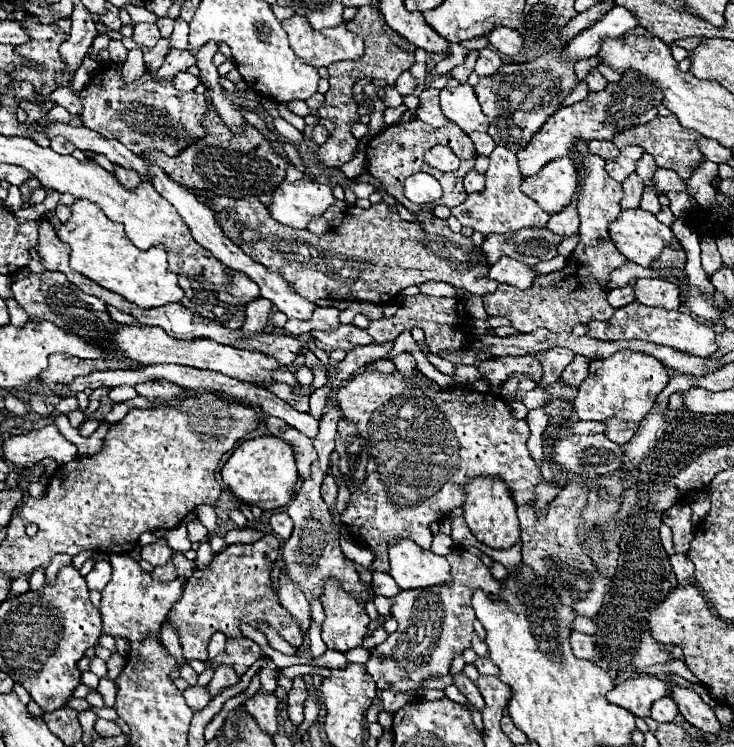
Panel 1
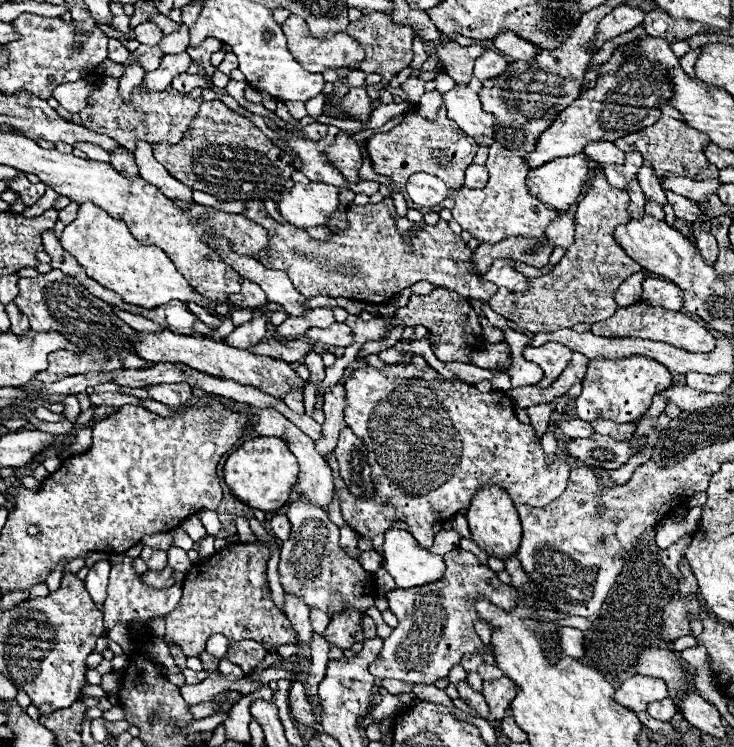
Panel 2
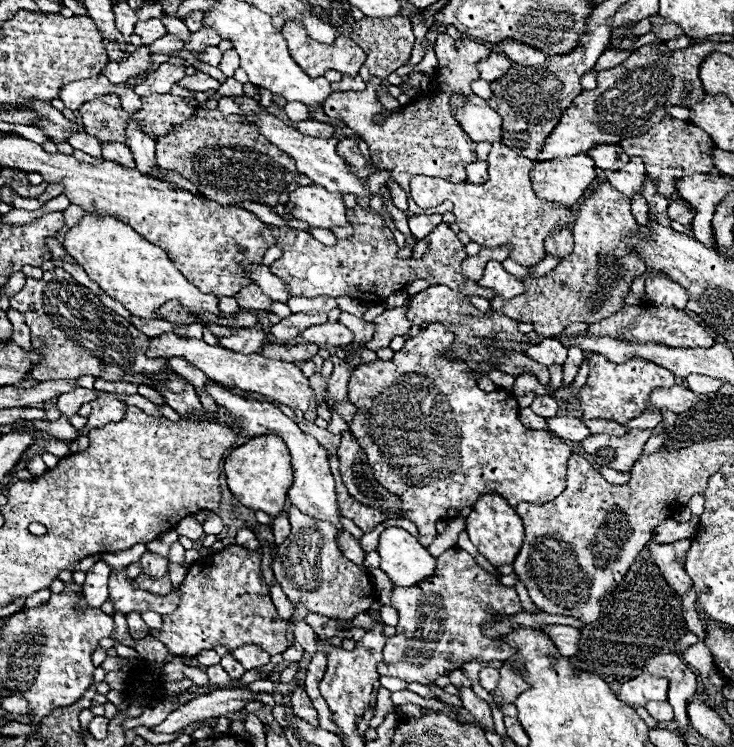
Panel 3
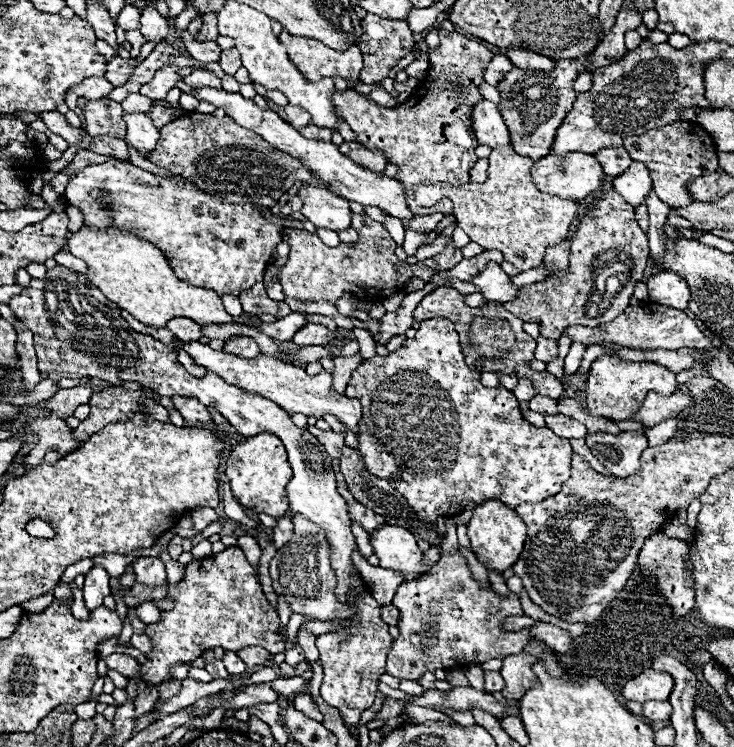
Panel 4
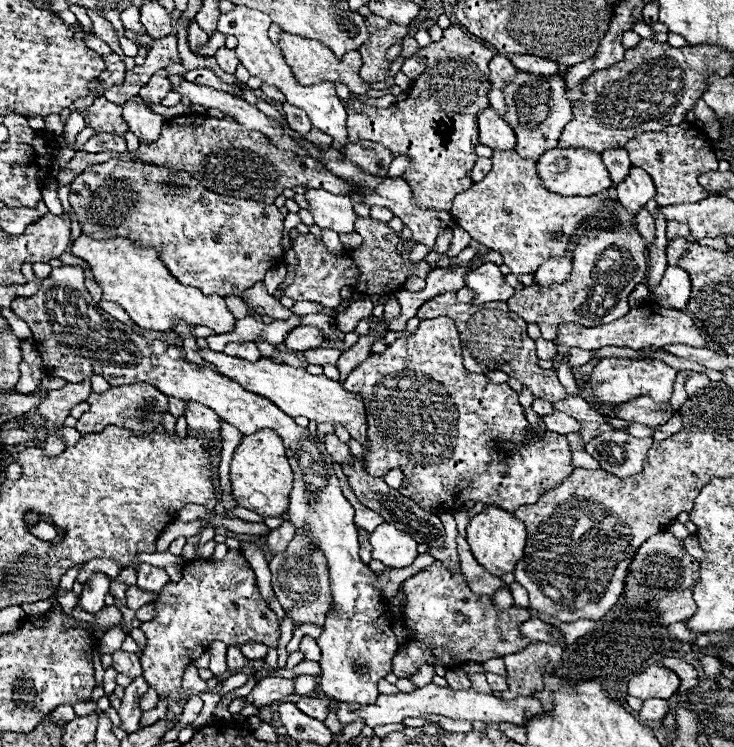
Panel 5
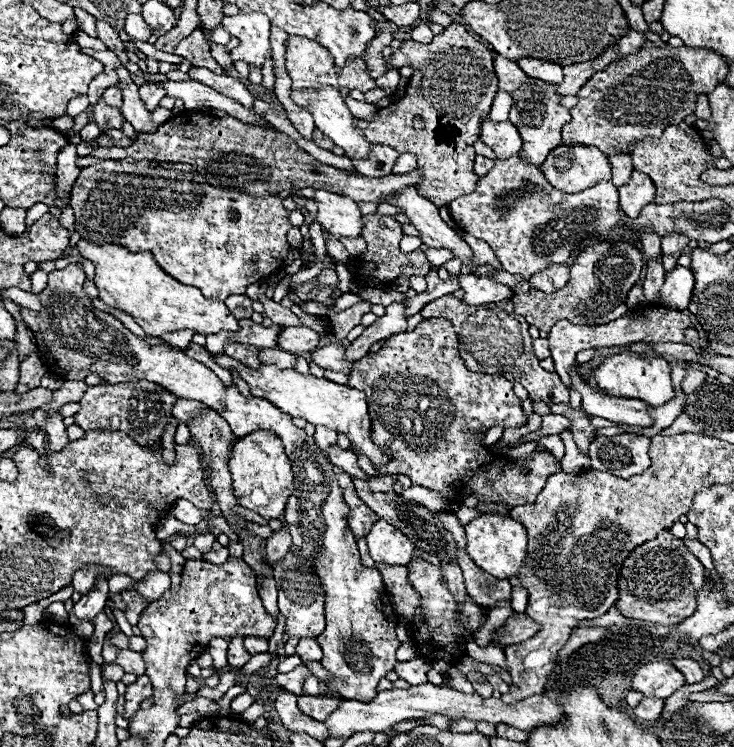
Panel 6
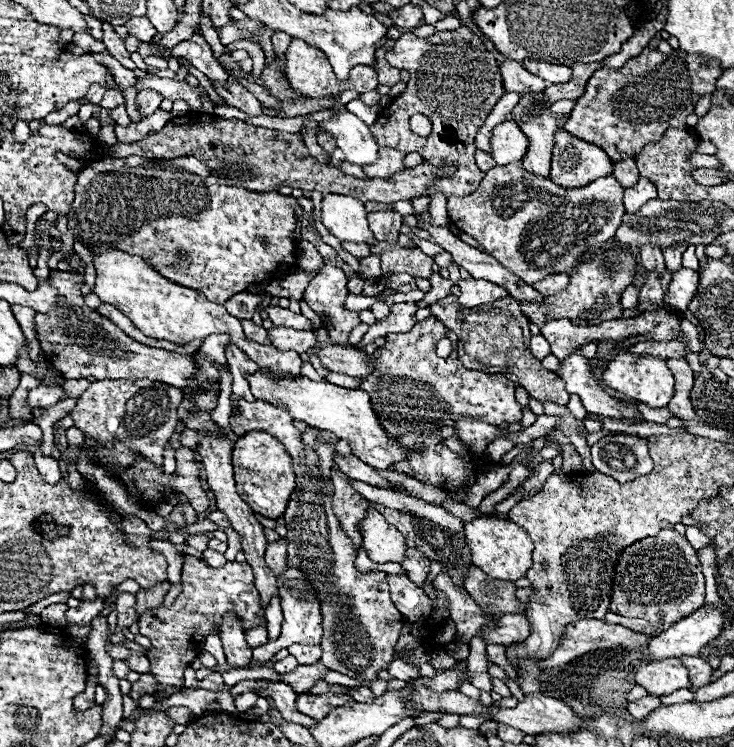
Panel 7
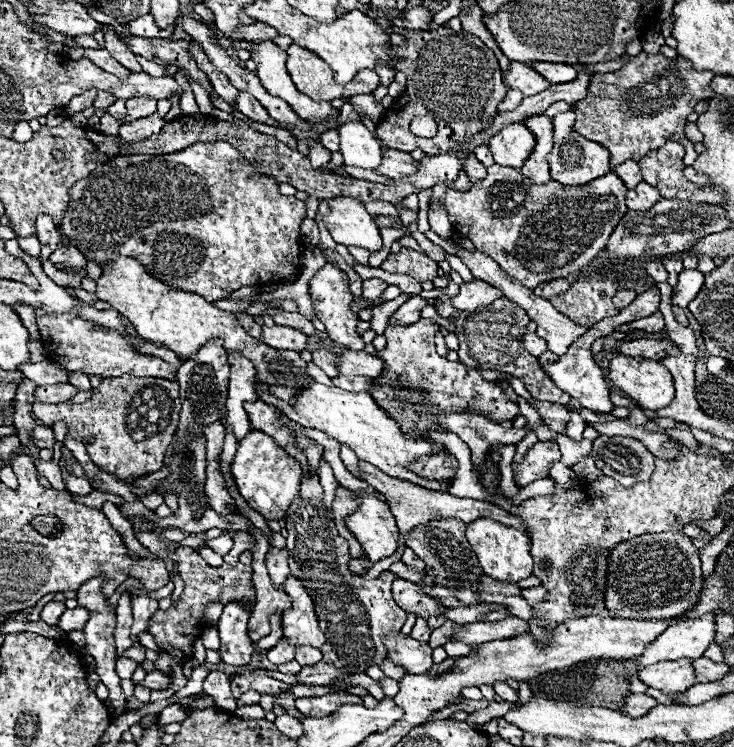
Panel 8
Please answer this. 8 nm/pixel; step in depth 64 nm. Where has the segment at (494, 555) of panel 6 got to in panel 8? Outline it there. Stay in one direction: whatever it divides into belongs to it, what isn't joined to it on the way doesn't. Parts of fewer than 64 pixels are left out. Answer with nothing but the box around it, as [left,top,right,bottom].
[466,518,534,582]

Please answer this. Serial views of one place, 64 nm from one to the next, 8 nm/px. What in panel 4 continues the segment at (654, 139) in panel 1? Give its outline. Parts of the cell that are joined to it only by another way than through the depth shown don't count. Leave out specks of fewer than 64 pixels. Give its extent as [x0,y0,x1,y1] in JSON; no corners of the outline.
[624,122,718,206]

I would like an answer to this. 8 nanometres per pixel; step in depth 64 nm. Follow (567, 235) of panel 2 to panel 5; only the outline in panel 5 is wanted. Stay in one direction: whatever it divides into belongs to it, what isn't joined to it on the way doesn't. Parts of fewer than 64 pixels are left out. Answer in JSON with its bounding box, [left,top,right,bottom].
[536,254,570,286]

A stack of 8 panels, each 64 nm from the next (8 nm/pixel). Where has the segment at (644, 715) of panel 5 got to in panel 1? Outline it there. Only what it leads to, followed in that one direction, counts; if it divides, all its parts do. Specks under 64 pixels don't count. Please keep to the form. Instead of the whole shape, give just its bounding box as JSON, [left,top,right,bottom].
[652,698,678,724]

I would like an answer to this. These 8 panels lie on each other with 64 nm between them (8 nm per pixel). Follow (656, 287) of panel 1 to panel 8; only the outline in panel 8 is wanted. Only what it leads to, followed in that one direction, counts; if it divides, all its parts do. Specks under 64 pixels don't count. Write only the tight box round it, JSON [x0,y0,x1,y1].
[672,270,704,308]

